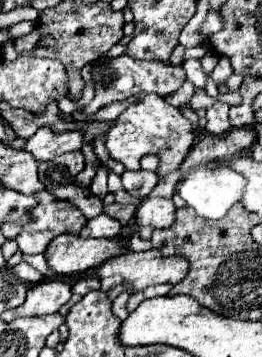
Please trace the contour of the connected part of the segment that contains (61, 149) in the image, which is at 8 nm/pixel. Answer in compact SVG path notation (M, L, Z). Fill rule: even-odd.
M49 127L37 129L33 137L25 141L25 151L33 153L37 161L47 161L57 155L77 151L83 145L83 133L81 131L65 131L65 133L53 133Z

